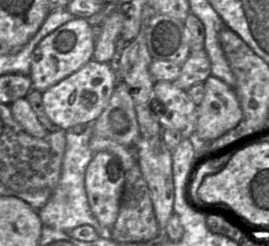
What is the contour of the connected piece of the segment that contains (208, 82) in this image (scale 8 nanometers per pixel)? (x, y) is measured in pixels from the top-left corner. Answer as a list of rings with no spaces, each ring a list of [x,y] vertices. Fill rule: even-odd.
[[[210,75],[204,82],[204,97],[194,115],[194,139],[214,140],[235,128],[242,119],[234,89]]]

